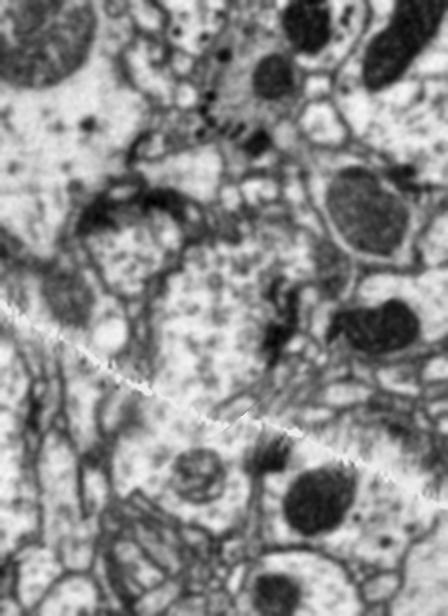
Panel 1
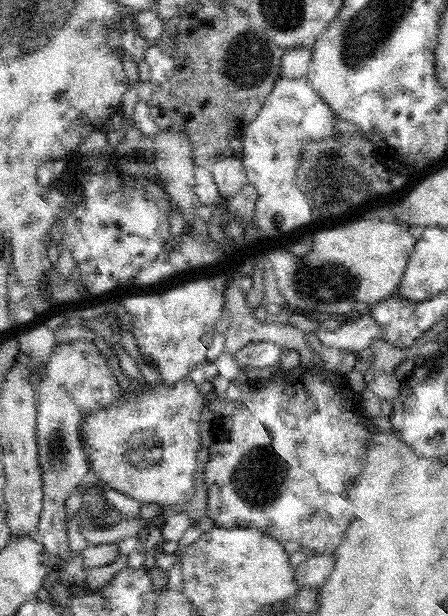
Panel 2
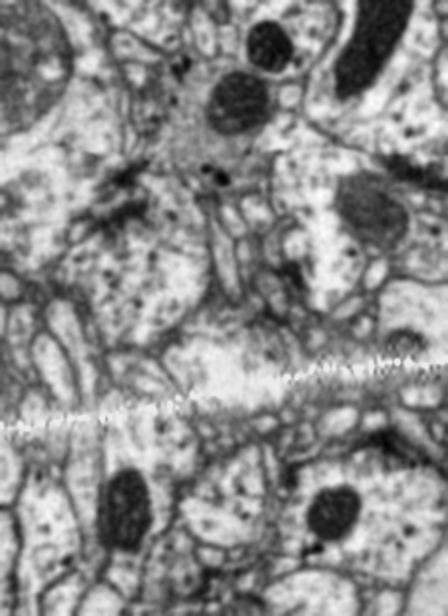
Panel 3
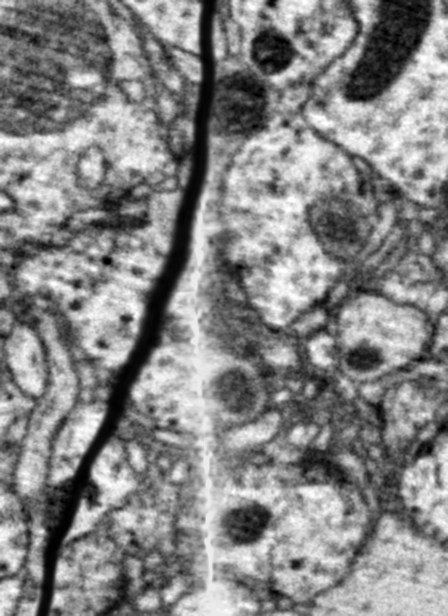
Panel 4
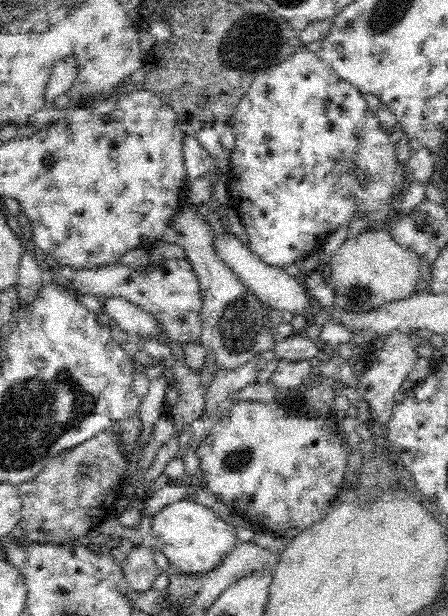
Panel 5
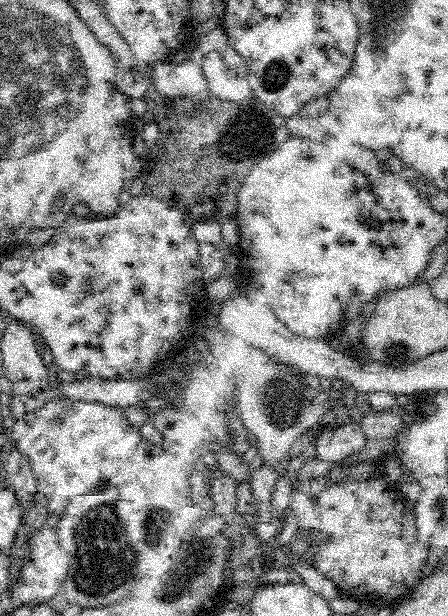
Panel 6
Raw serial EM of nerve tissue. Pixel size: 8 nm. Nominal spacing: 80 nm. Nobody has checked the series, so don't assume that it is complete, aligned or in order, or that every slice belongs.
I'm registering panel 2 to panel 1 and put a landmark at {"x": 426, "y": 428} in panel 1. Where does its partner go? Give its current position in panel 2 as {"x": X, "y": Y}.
{"x": 367, "y": 389}

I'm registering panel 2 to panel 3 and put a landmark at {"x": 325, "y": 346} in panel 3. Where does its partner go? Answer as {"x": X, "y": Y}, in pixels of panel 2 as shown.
{"x": 260, "y": 274}

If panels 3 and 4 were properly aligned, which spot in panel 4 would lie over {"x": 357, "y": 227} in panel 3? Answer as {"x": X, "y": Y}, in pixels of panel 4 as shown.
{"x": 322, "y": 238}

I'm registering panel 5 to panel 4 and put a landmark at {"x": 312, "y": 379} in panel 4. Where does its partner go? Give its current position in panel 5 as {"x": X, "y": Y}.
{"x": 307, "y": 314}

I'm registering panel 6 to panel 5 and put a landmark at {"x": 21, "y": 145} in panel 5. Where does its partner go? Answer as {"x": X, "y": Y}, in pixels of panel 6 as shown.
{"x": 34, "y": 267}

